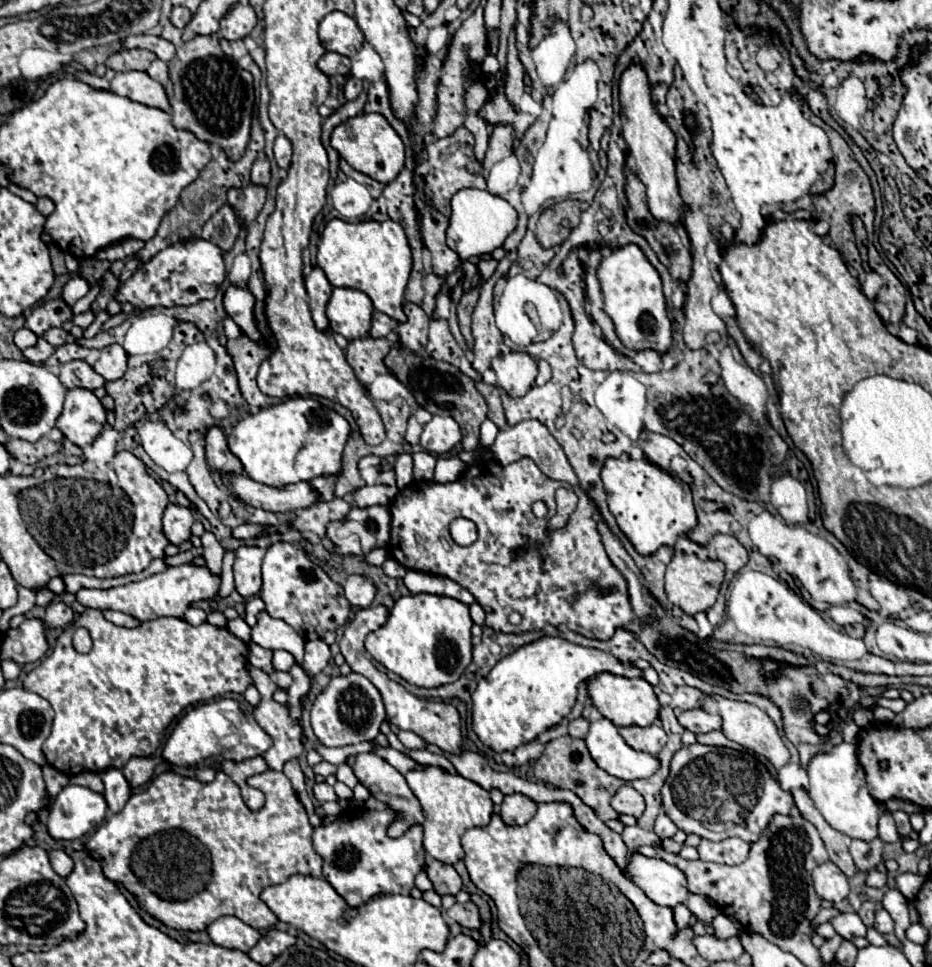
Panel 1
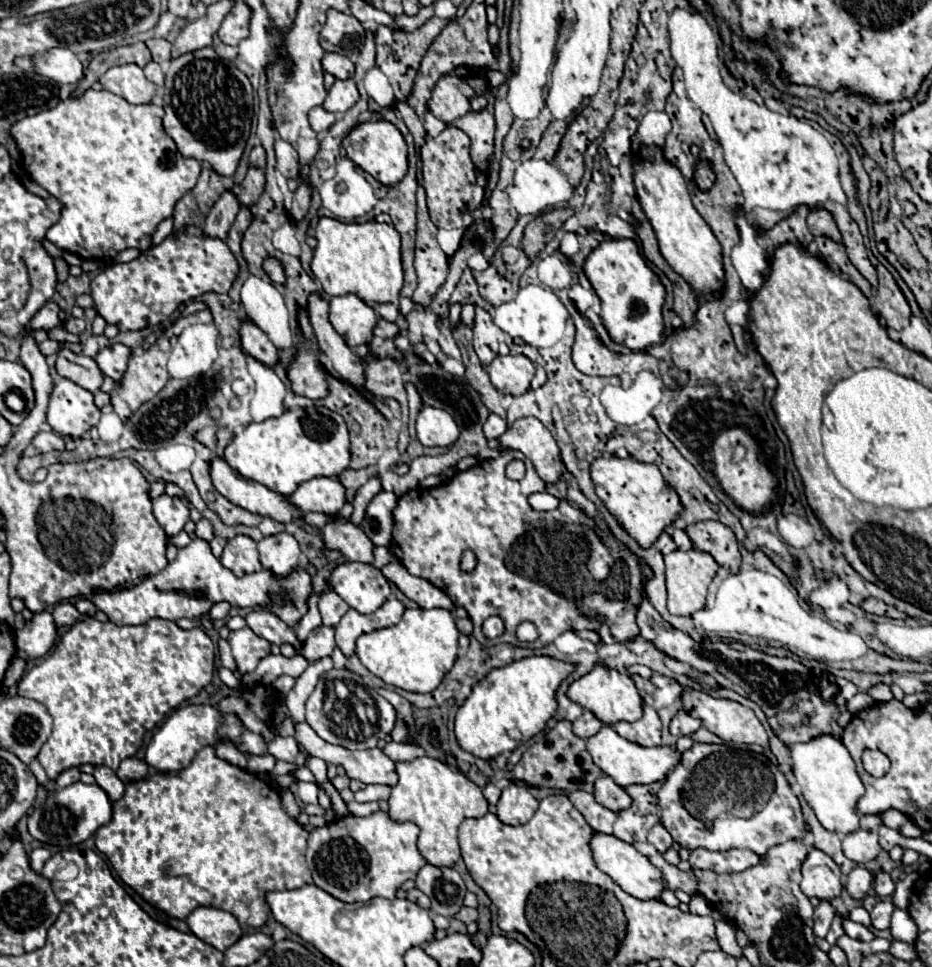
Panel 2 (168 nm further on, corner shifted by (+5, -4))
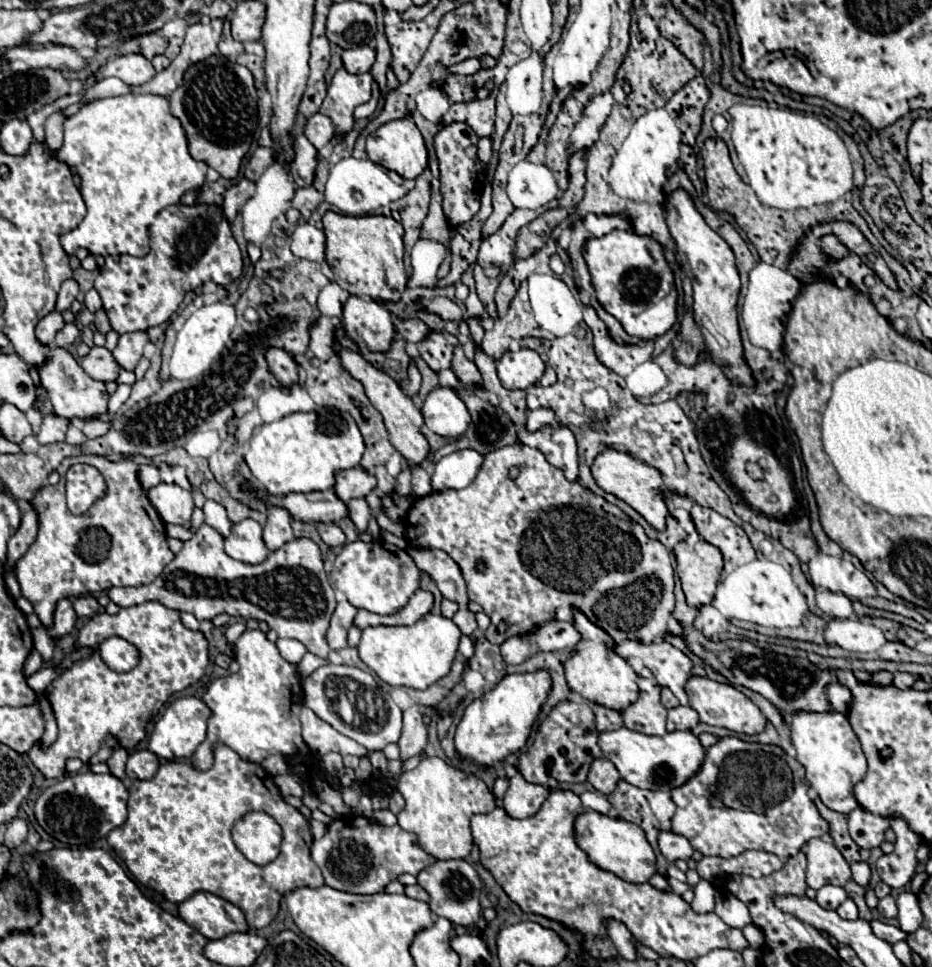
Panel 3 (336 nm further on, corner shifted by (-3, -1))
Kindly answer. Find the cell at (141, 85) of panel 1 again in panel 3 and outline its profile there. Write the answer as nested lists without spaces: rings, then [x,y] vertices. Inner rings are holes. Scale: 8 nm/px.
[[[134,53],[134,55],[120,55],[120,57],[110,59],[104,65],[102,75],[118,77],[128,85],[142,85],[142,83],[150,81],[156,75],[156,71],[144,55]]]

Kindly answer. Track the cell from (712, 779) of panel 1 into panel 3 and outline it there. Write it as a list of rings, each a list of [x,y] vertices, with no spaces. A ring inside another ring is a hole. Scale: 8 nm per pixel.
[[[724,737],[708,747],[702,769],[682,787],[672,791],[676,813],[672,817],[672,831],[686,837],[690,845],[706,857],[734,857],[748,849],[762,849],[778,855],[780,859],[794,857],[812,837],[828,833],[828,821],[822,819],[816,805],[808,797],[804,767],[788,757],[778,745],[748,743],[738,737]],[[746,811],[764,817],[746,817]]]

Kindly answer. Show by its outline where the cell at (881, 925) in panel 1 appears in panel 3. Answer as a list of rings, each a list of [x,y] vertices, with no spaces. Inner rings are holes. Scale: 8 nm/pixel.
[[[886,895],[884,899],[880,899],[878,901],[878,911],[880,911],[880,915],[884,915],[884,917],[896,917],[898,915],[898,909],[896,909],[896,899],[892,897],[892,895]]]

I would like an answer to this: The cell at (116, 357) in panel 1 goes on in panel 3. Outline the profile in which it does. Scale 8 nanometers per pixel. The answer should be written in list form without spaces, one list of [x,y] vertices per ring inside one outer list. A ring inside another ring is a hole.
[[[134,331],[134,333],[124,333],[120,335],[118,347],[112,351],[114,359],[122,369],[134,371],[136,363],[142,357],[142,349],[148,343],[148,333],[146,331]]]

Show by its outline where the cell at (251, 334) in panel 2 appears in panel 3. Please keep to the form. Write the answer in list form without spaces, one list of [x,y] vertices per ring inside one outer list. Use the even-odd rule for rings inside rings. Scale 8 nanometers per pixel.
[[[270,347],[266,353],[266,359],[270,365],[270,373],[280,381],[280,385],[284,387],[298,385],[298,369],[292,355],[288,355],[284,349]]]

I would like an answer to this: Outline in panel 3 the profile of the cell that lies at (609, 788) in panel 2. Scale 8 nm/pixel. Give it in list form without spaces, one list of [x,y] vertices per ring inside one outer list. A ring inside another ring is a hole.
[[[604,757],[592,761],[590,771],[588,771],[588,783],[592,783],[596,791],[608,795],[608,793],[612,793],[616,789],[618,781],[620,781],[620,773],[612,765],[612,761],[608,761]]]

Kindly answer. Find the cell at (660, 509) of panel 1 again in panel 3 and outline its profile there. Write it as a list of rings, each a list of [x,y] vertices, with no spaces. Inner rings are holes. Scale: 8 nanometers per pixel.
[[[606,449],[606,451],[602,451],[602,453],[596,455],[596,459],[592,463],[592,477],[596,479],[596,483],[606,493],[616,495],[618,499],[626,501],[632,509],[636,509],[654,529],[662,531],[666,527],[668,507],[666,507],[664,497],[662,497],[662,475],[660,475],[658,469],[646,465],[640,459],[634,459],[628,453]]]

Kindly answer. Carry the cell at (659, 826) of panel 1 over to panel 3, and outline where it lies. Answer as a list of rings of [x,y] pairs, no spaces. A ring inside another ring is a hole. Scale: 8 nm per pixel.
[[[660,831],[658,845],[660,845],[662,855],[664,855],[668,861],[678,861],[678,859],[688,861],[688,859],[692,857],[692,853],[694,853],[692,845],[690,845],[682,835],[676,835],[676,833],[672,833],[672,831]]]

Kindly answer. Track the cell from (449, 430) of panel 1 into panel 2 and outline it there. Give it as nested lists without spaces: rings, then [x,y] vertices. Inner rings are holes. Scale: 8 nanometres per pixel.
[[[426,406],[418,414],[416,434],[422,446],[452,446],[458,438],[458,426],[446,410]]]

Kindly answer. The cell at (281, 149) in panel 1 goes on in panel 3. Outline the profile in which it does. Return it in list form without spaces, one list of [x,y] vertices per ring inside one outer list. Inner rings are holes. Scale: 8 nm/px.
[[[296,135],[294,153],[296,153],[296,157],[290,163],[290,175],[298,187],[310,187],[314,183],[318,151],[304,135]]]

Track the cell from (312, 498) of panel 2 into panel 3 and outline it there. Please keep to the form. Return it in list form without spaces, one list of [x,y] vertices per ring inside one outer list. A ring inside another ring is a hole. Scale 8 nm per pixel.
[[[360,465],[336,473],[334,491],[342,501],[350,501],[354,497],[366,497],[374,487],[376,477],[370,475],[366,469],[362,469]]]

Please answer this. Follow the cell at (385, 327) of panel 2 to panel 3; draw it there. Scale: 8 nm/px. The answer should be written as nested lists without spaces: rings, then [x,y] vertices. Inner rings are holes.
[[[404,319],[404,321],[400,321],[400,323],[396,325],[396,331],[398,331],[406,341],[410,341],[410,343],[420,343],[420,341],[424,341],[424,339],[428,337],[428,333],[430,333],[428,325],[426,325],[424,321],[420,321],[420,319]]]

